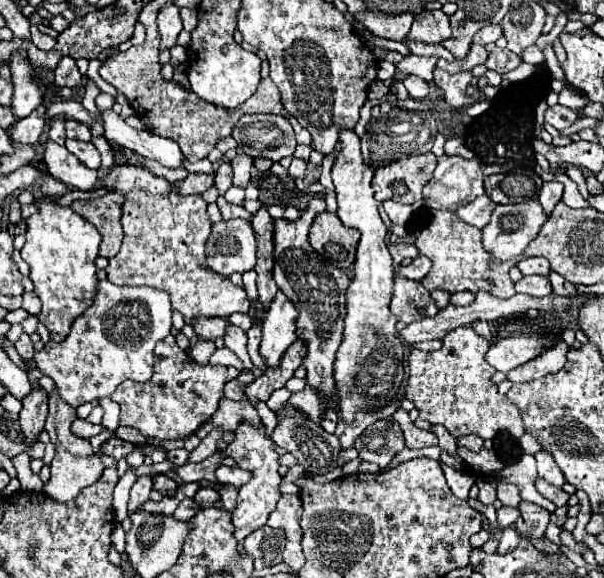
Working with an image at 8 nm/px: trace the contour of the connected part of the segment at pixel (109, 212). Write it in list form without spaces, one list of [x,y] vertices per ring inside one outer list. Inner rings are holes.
[[[108,193],[100,199],[90,199],[90,201],[74,201],[70,207],[83,215],[83,218],[92,223],[100,233],[102,233],[102,245],[100,245],[100,255],[110,259],[120,251],[122,243],[122,225],[120,225],[120,205],[122,205],[124,195],[120,193]]]

